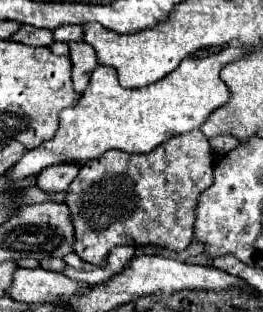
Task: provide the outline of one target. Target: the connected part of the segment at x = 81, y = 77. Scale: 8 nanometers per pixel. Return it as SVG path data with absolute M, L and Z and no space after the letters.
M68 42L68 48L72 62L72 86L80 94L88 84L90 72L98 66L98 60L94 56L94 48L86 42Z

